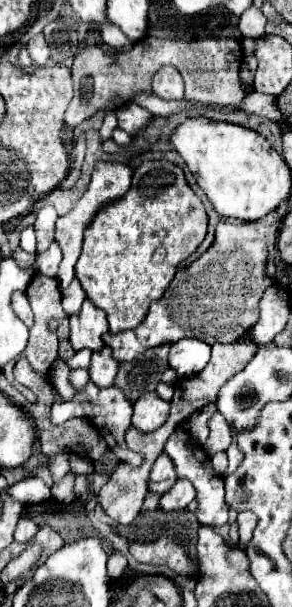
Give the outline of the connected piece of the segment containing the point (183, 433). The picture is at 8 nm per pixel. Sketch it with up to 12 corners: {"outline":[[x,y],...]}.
{"outline":[[176,429],[164,452],[177,478],[196,487],[200,525],[224,525],[224,479],[198,459],[198,445]]}

